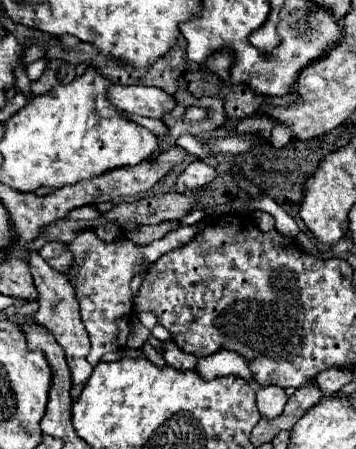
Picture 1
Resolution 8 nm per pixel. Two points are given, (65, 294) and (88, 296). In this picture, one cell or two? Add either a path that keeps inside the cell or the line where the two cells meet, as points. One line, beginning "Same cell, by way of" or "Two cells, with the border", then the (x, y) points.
Two cells, with the border (74, 286), (76, 288), (76, 298), (80, 305), (80, 316), (90, 339), (90, 351), (87, 355), (87, 361), (94, 368)

